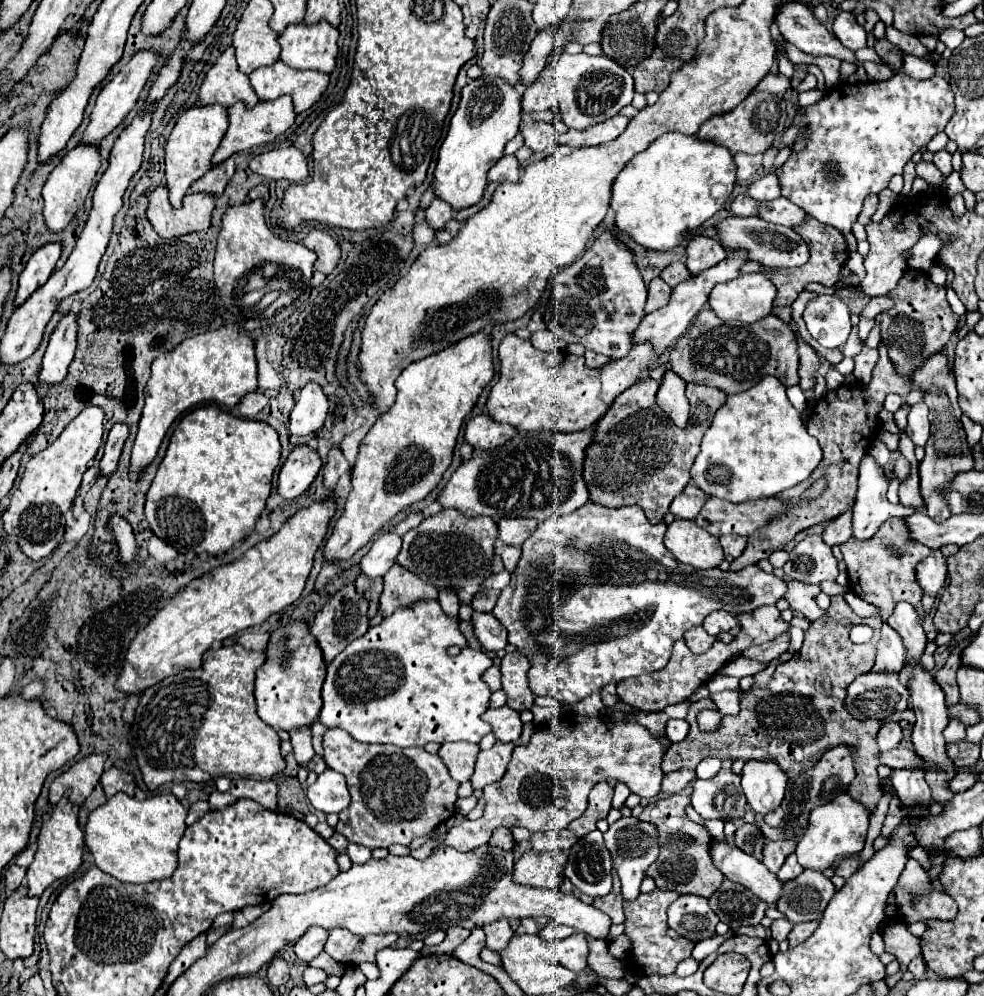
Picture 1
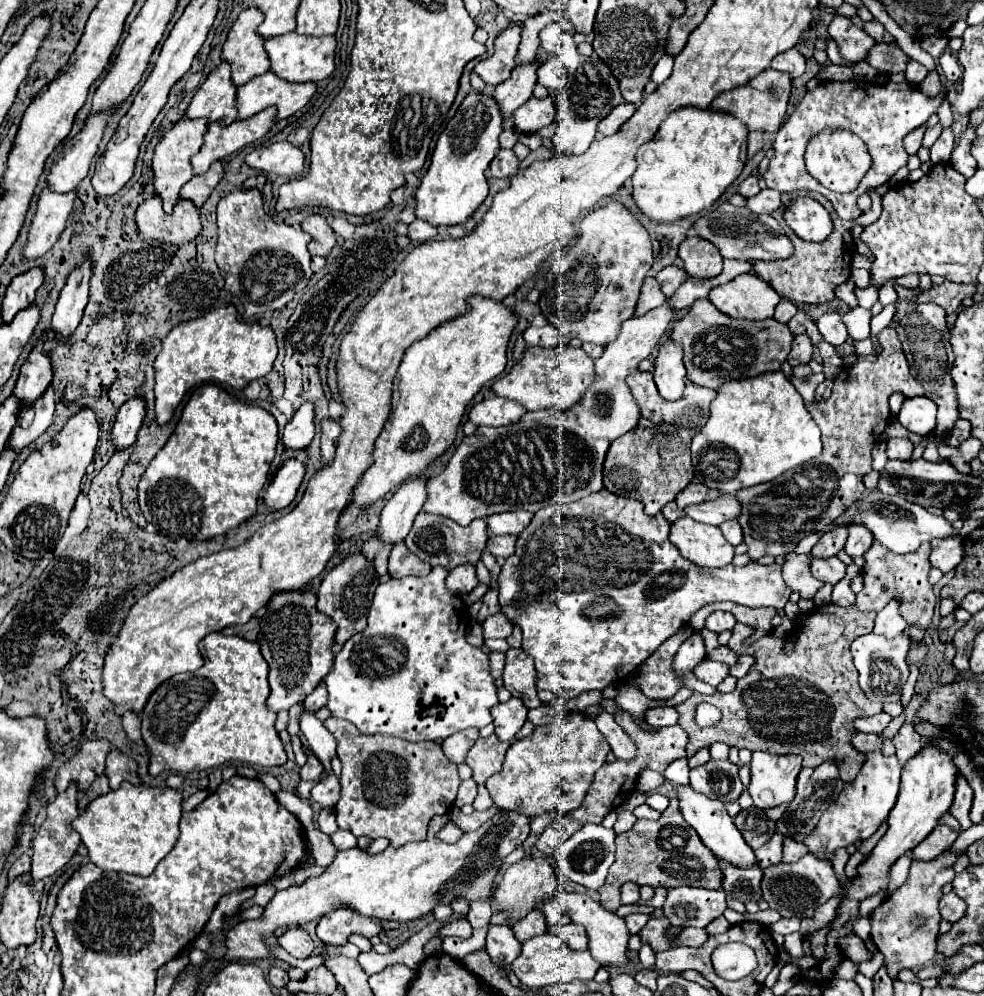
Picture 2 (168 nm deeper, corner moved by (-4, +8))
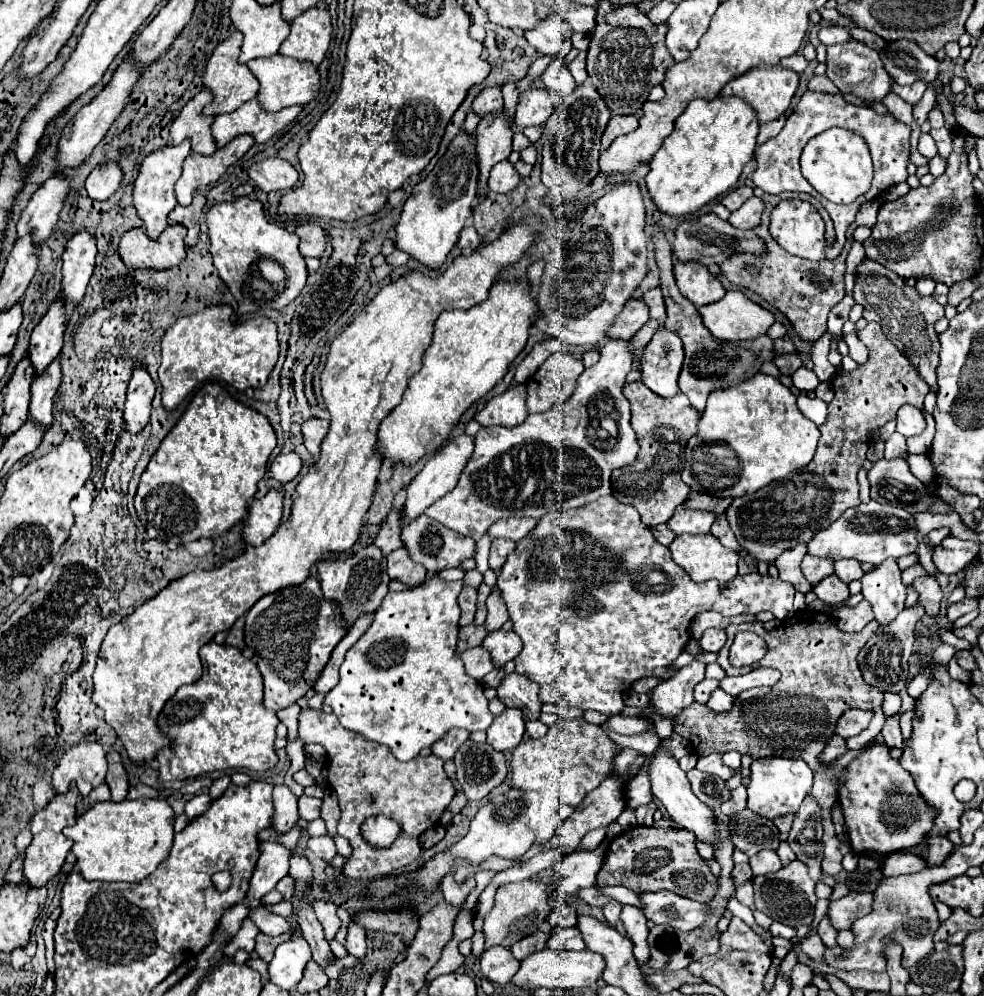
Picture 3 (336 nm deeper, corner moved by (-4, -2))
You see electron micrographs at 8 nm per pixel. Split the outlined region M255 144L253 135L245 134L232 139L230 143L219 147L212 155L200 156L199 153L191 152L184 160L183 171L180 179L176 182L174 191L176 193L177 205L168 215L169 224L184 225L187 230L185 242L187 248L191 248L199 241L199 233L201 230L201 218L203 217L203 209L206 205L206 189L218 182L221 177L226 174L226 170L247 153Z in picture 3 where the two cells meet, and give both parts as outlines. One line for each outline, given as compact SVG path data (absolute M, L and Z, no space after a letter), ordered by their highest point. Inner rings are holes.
M245 134L219 147L212 155L191 152L184 160L181 177L174 187L177 204L188 205L196 190L213 186L254 144L253 135Z
M205 188L196 190L192 202L185 206L177 204L168 215L169 224L184 225L187 230L185 237L187 248L195 246L197 241L199 241L199 233L201 230L200 222L207 201L205 192Z

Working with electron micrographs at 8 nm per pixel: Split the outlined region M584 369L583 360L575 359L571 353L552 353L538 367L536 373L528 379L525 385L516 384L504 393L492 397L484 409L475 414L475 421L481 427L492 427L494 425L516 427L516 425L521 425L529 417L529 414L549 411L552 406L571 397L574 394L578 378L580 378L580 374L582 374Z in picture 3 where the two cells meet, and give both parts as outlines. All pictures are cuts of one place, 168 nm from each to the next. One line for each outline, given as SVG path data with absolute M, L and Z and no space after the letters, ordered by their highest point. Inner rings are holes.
M571 353L550 354L525 384L528 414L549 411L571 397L584 369L583 360L575 359Z
M516 384L504 393L492 397L484 409L475 414L475 421L481 427L516 427L527 417L525 385Z

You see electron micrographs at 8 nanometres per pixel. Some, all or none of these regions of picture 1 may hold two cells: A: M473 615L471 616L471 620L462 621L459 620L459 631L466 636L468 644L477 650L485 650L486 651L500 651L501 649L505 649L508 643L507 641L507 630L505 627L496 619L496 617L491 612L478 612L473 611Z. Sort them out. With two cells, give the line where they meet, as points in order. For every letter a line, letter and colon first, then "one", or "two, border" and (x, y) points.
A: two, border (471, 620), (472, 634), (482, 648)

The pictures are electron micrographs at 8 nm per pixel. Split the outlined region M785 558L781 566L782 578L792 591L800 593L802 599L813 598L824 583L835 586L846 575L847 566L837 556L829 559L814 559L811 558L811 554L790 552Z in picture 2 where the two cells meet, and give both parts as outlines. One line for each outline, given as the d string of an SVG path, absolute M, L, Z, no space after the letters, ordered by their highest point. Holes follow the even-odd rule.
M790 552L781 566L781 575L792 591L800 593L802 599L813 598L823 583L813 577L811 554Z
M837 556L829 559L811 558L811 572L819 582L835 586L846 575L847 566Z

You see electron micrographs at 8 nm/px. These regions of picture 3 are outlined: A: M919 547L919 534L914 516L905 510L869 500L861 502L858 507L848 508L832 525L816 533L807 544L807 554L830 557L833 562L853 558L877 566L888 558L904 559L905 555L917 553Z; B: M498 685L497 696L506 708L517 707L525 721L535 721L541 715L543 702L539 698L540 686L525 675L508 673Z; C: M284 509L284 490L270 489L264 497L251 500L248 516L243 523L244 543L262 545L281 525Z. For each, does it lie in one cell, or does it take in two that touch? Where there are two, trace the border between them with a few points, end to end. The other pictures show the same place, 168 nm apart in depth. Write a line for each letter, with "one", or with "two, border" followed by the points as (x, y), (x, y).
A: one
B: one
C: one

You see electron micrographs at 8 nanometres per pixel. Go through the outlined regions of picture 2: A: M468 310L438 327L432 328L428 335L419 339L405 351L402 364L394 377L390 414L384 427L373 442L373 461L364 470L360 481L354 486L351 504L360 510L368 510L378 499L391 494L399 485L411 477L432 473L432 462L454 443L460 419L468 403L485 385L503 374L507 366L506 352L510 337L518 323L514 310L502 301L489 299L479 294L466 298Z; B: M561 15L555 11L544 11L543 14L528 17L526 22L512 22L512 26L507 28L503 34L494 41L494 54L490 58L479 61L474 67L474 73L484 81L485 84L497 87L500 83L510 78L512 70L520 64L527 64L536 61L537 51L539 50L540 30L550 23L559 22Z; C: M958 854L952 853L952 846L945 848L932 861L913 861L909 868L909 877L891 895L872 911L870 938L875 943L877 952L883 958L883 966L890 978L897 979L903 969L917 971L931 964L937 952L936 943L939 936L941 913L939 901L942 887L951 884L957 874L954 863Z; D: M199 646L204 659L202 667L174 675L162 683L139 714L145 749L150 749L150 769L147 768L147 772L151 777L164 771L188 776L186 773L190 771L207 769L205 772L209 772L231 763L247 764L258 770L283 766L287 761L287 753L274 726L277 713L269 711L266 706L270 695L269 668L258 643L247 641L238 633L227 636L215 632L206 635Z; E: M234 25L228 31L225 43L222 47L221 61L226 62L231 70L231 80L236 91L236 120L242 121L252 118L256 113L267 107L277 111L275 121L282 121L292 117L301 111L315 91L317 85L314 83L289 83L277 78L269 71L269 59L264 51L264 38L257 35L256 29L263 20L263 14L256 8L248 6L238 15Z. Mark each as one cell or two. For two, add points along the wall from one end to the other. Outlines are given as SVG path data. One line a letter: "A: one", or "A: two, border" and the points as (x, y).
A: one
B: two, border (523, 24), (520, 42), (514, 57), (515, 65)
C: one
D: one
E: two, border (268, 71), (255, 76), (237, 88)

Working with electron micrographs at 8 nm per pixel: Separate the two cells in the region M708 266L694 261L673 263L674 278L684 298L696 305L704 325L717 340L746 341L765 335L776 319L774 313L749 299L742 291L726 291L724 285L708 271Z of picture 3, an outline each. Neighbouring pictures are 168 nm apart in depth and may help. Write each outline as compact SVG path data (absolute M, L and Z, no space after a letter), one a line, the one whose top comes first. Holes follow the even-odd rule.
M678 261L673 263L674 278L680 293L697 308L715 304L727 293L724 285L708 270L708 266L700 262Z
M738 289L728 291L724 294L724 298L716 301L715 304L703 305L698 311L712 336L724 341L754 340L759 335L767 334L769 327L776 321L772 311L764 309Z

